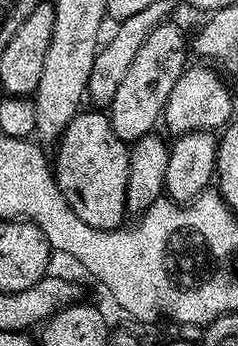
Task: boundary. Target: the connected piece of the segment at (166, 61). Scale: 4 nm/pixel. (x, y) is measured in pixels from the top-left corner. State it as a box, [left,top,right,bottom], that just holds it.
[110,22,184,142]

